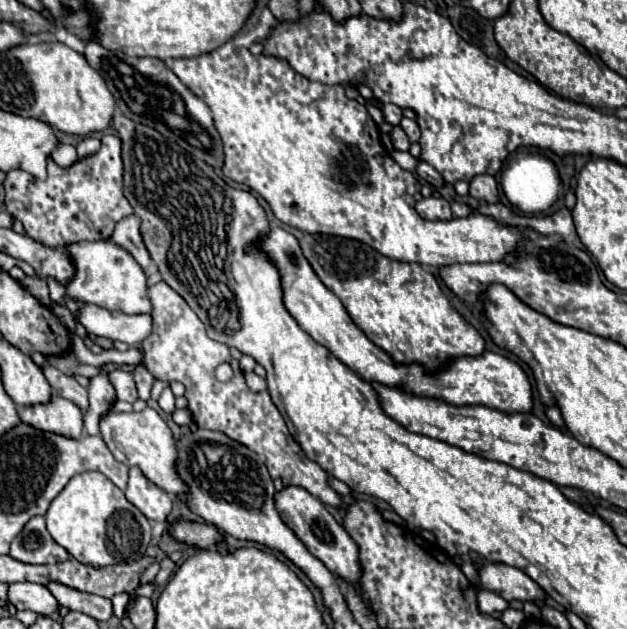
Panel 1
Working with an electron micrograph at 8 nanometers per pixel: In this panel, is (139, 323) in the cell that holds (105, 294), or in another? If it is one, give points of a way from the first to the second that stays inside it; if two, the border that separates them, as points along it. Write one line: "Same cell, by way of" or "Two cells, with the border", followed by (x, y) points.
Two cells, with the border (66, 297), (75, 300), (76, 302), (96, 305), (100, 306), (100, 308), (105, 308), (111, 311), (125, 312), (126, 314), (151, 313)

